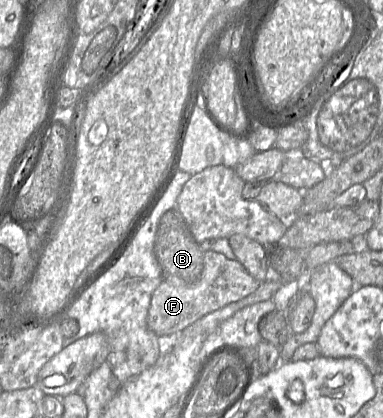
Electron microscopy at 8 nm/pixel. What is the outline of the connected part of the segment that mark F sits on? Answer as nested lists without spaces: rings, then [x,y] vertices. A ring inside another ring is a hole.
[[[206,250],[204,267],[197,282],[188,285],[174,285],[163,280],[154,291],[147,316],[148,327],[165,345],[197,320],[249,296],[261,284],[237,259],[231,260],[221,253]]]

